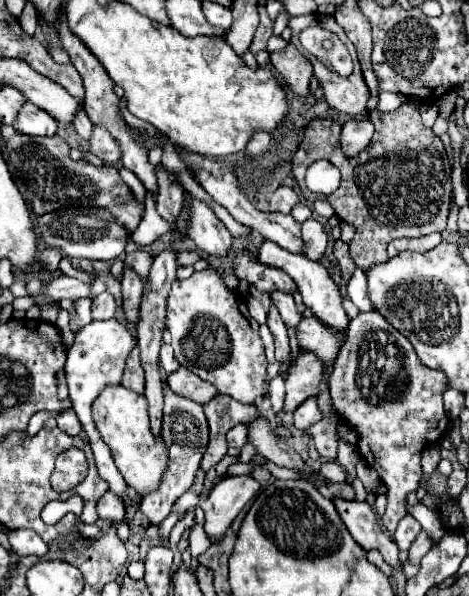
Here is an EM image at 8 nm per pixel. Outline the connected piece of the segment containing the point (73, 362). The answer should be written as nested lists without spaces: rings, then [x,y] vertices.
[[[115,318],[111,320],[93,320],[91,324],[83,326],[77,334],[75,334],[75,344],[69,348],[67,352],[67,362],[65,362],[65,378],[67,378],[67,388],[69,388],[69,400],[71,400],[71,408],[75,410],[83,432],[87,436],[87,442],[95,454],[95,462],[97,462],[97,470],[99,476],[103,480],[107,480],[109,490],[113,490],[119,498],[125,498],[125,490],[127,484],[123,480],[123,476],[119,474],[111,452],[107,448],[107,444],[101,440],[95,422],[91,418],[91,404],[97,398],[97,394],[103,390],[103,386],[107,384],[119,384],[121,376],[123,376],[123,368],[125,368],[125,360],[131,354],[131,350],[135,348],[135,338],[133,334],[127,330],[127,326],[123,322],[117,322]]]

